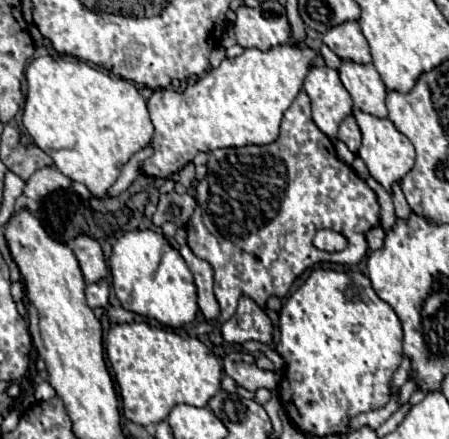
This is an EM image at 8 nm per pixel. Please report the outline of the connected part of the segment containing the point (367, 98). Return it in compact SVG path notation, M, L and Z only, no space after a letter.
M341 60L339 76L341 76L343 86L351 94L355 108L379 118L387 116L387 108L385 108L387 88L381 82L381 76L377 74L371 62L357 64L351 60Z

